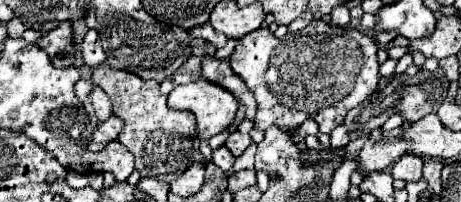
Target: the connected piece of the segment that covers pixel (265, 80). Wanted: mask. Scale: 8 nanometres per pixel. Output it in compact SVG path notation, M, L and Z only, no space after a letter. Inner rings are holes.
M313 20L303 30L295 34L285 34L283 38L275 38L269 28L259 28L249 36L243 36L235 52L229 58L229 64L237 76L247 84L247 88L255 94L257 100L257 116L255 126L259 130L267 130L271 124L277 124L281 130L293 130L301 126L307 118L313 118L319 124L319 130L329 134L337 128L345 114L361 104L367 96L371 96L379 82L379 62L377 62L377 44L357 30L357 46L353 48L353 38L343 34L337 36L337 28L323 20Z

